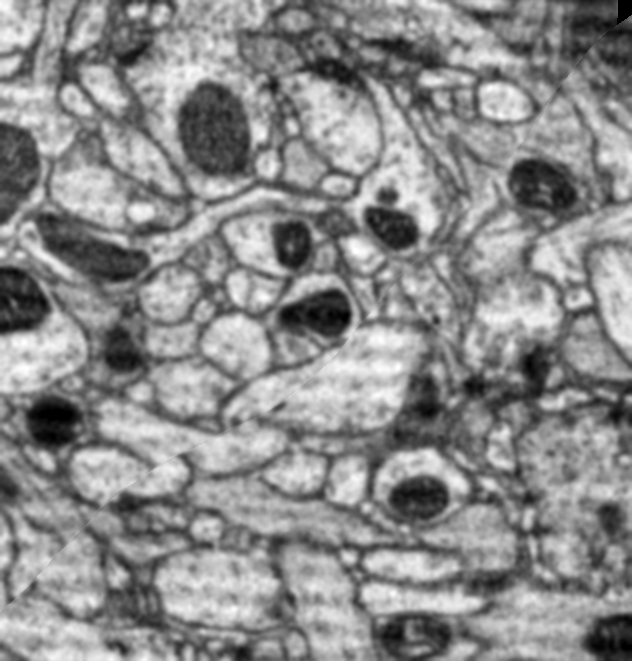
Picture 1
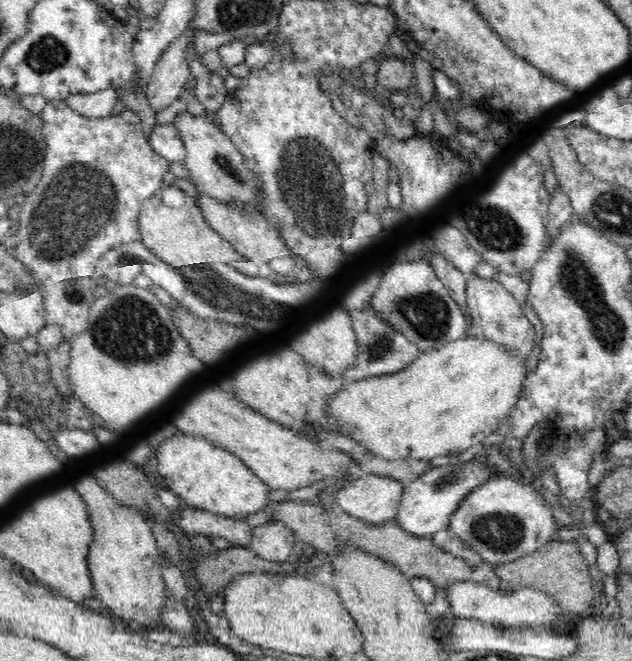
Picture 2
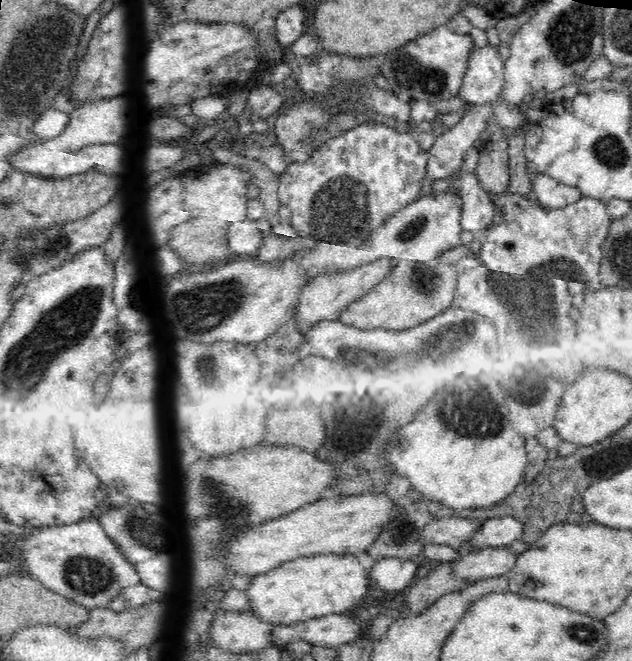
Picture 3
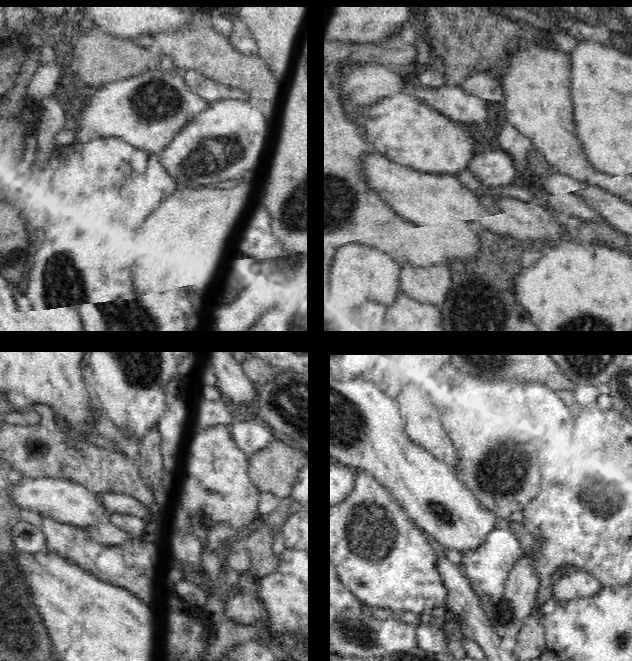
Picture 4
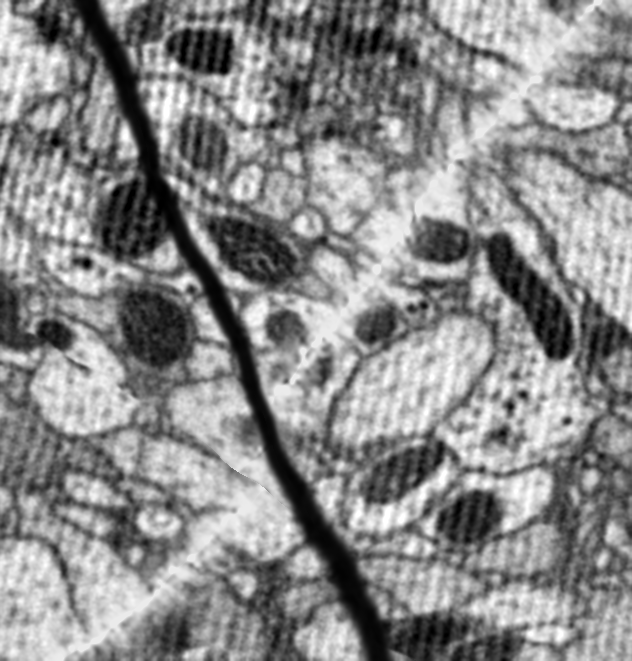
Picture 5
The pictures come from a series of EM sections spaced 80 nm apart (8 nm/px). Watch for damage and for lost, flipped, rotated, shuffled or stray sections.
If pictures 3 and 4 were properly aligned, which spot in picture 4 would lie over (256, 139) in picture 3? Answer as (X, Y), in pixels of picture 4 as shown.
(250, 569)

